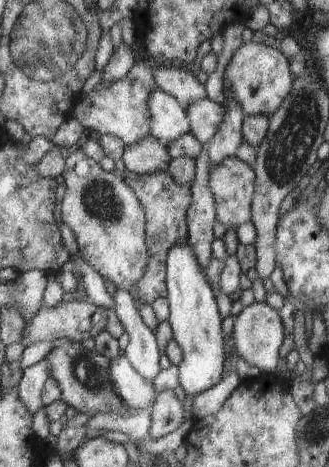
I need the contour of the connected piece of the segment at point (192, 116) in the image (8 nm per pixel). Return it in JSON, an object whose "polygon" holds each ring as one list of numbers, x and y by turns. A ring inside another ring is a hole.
{"polygon":[[205,97,190,103,184,110,190,123,189,133,200,144,207,145,218,131,219,124,222,124,223,103,213,102]]}

